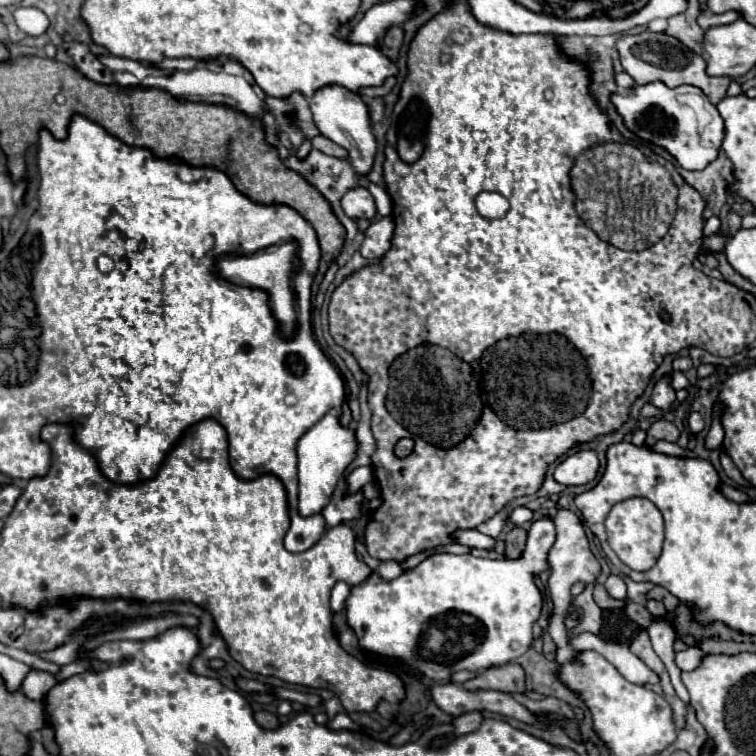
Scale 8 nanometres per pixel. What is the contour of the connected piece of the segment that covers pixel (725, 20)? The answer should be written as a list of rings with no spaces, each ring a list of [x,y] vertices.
[[[701,12],[701,16],[697,18],[697,24],[707,30],[711,26],[721,26],[721,24],[729,24],[735,22],[739,18],[737,12],[723,12],[723,14],[709,14],[709,12]]]

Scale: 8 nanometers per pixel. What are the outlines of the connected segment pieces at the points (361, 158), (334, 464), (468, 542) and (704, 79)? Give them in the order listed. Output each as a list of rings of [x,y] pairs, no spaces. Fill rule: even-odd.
[[[325,86],[315,92],[315,96],[309,100],[309,106],[311,106],[313,120],[319,128],[319,132],[349,152],[351,166],[359,176],[369,174],[369,170],[373,168],[373,158],[375,158],[377,146],[375,146],[375,136],[371,130],[369,112],[367,112],[367,106],[361,100],[361,96],[349,92],[343,86]]]
[[[325,414],[313,428],[309,428],[297,442],[299,458],[299,514],[303,518],[323,512],[329,504],[339,478],[345,474],[345,468],[355,456],[355,432],[343,428],[337,416]]]
[[[457,530],[457,538],[453,538],[453,542],[459,542],[469,548],[487,548],[487,550],[491,550],[495,544],[493,538],[477,532],[477,530]]]
[[[639,32],[639,34],[627,34],[621,36],[617,42],[617,52],[623,70],[637,82],[637,84],[649,84],[649,82],[663,82],[669,88],[677,88],[681,84],[691,84],[703,90],[703,94],[709,98],[709,102],[717,104],[725,98],[729,78],[725,76],[707,76],[705,74],[705,60],[693,52],[689,52],[677,38],[671,38],[661,32]]]

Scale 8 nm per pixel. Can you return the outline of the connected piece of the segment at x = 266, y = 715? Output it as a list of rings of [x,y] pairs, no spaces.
[[[261,710],[261,712],[255,712],[255,720],[257,720],[257,724],[259,726],[263,726],[263,728],[277,728],[279,726],[279,720],[277,720],[277,716],[275,714],[271,714],[271,712],[265,712],[265,710]]]

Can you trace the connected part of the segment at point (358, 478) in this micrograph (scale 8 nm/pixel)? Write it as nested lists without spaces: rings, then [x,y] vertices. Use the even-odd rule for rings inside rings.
[[[365,466],[365,468],[355,468],[349,476],[347,476],[347,482],[349,482],[349,490],[351,492],[357,492],[361,490],[367,482],[373,480],[373,468],[371,466]]]

